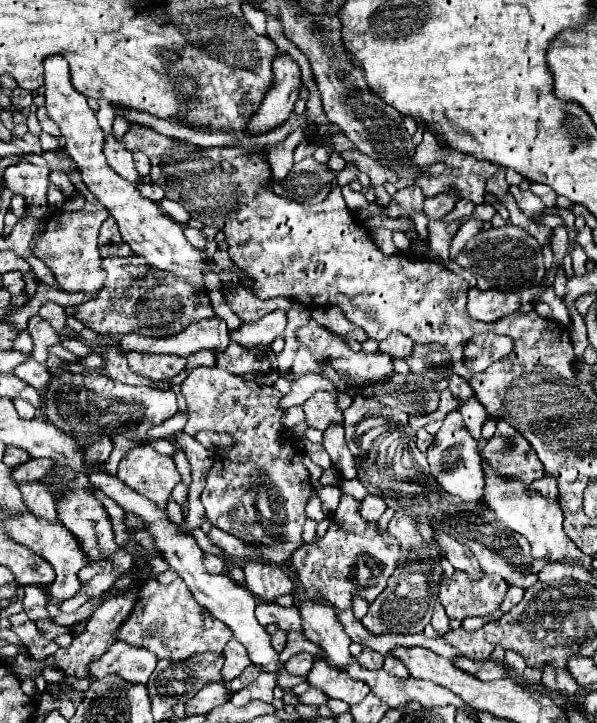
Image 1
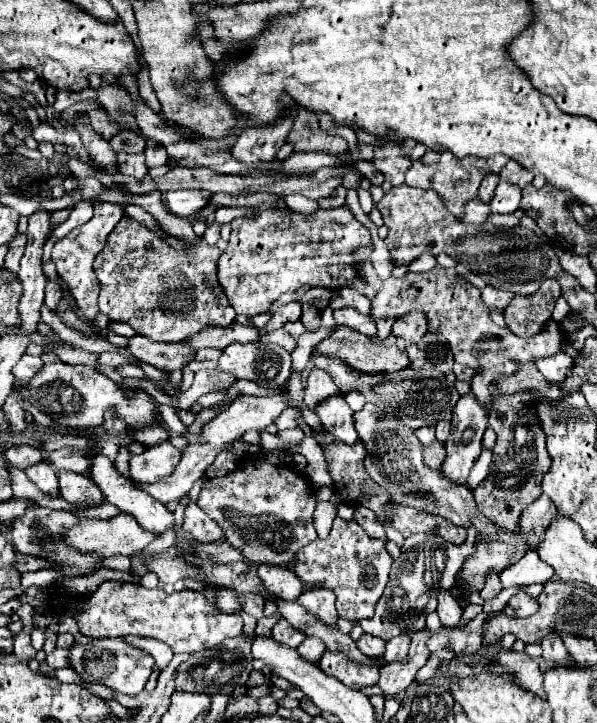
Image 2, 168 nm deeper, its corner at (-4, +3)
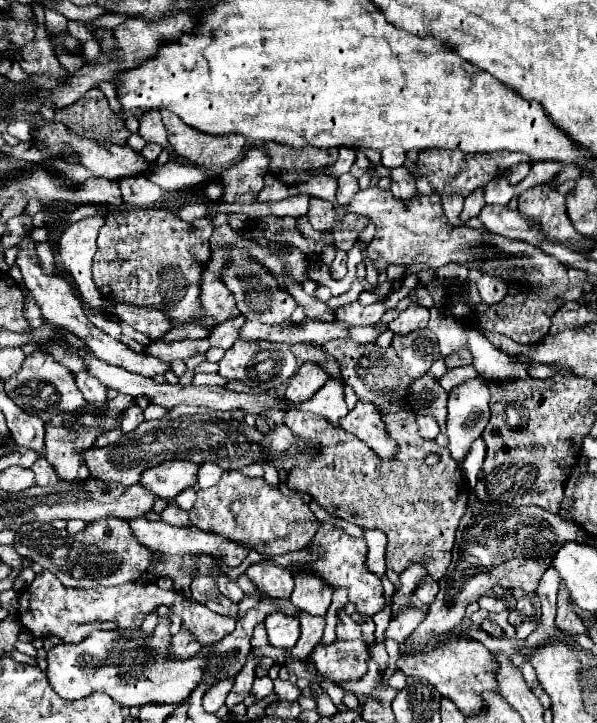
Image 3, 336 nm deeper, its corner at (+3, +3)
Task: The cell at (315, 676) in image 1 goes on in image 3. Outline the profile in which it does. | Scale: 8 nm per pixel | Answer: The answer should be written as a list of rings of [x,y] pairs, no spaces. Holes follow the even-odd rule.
[[[360,640],[360,652],[354,642],[332,642],[332,644],[318,644],[312,650],[312,660],[316,670],[330,682],[348,682],[360,680],[368,670],[370,652],[368,646]]]

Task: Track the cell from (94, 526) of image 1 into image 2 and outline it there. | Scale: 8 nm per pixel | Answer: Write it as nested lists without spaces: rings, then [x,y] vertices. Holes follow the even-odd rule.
[[[59,470],[59,488],[61,488],[61,496],[69,502],[69,504],[93,504],[99,506],[103,502],[103,494],[99,492],[99,486],[83,476],[83,474],[75,474],[71,470]]]

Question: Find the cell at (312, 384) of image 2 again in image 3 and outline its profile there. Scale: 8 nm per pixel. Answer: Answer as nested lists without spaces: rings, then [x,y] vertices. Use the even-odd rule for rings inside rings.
[[[304,362],[298,368],[296,376],[292,376],[292,380],[288,382],[288,388],[286,388],[284,396],[292,402],[310,400],[326,384],[326,380],[328,380],[328,376],[318,364]]]

